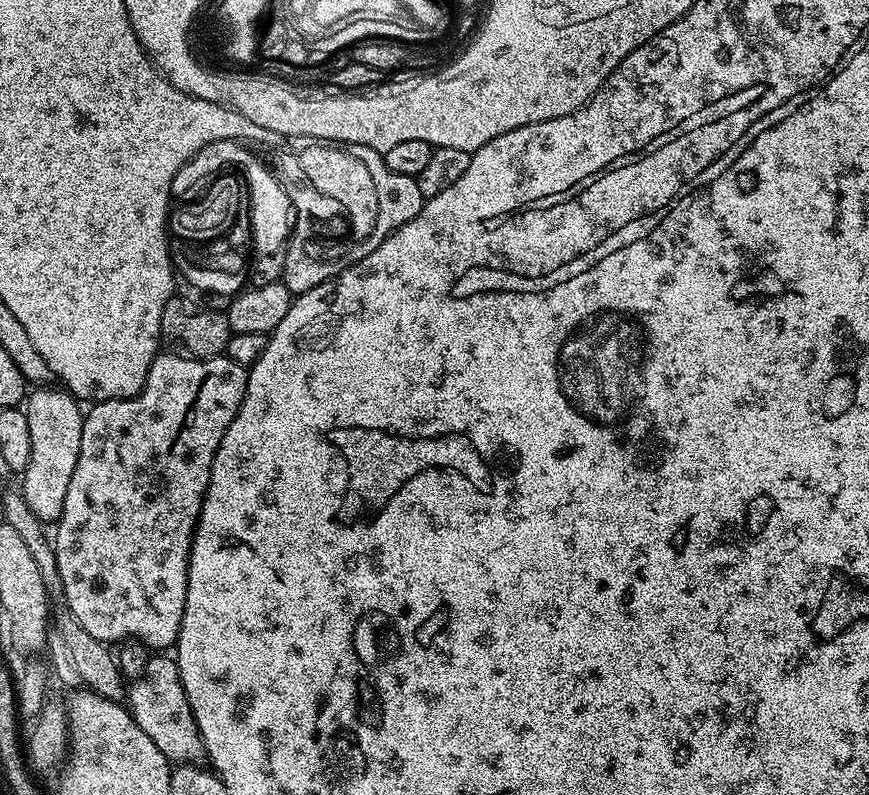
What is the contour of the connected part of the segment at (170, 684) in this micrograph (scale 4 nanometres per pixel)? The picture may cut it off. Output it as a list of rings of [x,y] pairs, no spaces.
[[[152,654],[148,657],[148,665],[143,681],[154,685],[154,692],[140,689],[129,693],[126,707],[132,717],[146,730],[150,742],[162,750],[169,762],[176,764],[196,764],[205,757],[204,743],[201,740],[194,714],[190,710],[190,702],[186,698],[186,690],[180,681],[180,671],[175,659],[168,654]]]

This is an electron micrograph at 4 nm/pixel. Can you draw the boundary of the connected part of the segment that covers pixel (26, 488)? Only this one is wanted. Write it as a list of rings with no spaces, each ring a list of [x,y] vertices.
[[[56,386],[33,387],[26,397],[26,411],[30,422],[30,466],[26,466],[22,473],[22,491],[26,506],[30,506],[30,510],[34,510],[34,514],[42,522],[59,520],[62,506],[66,502],[66,490],[70,487],[70,478],[74,478],[74,466],[78,462],[78,450],[82,446],[82,426],[85,418],[85,413],[82,408],[80,412],[79,407],[81,408],[81,405],[71,392]]]

